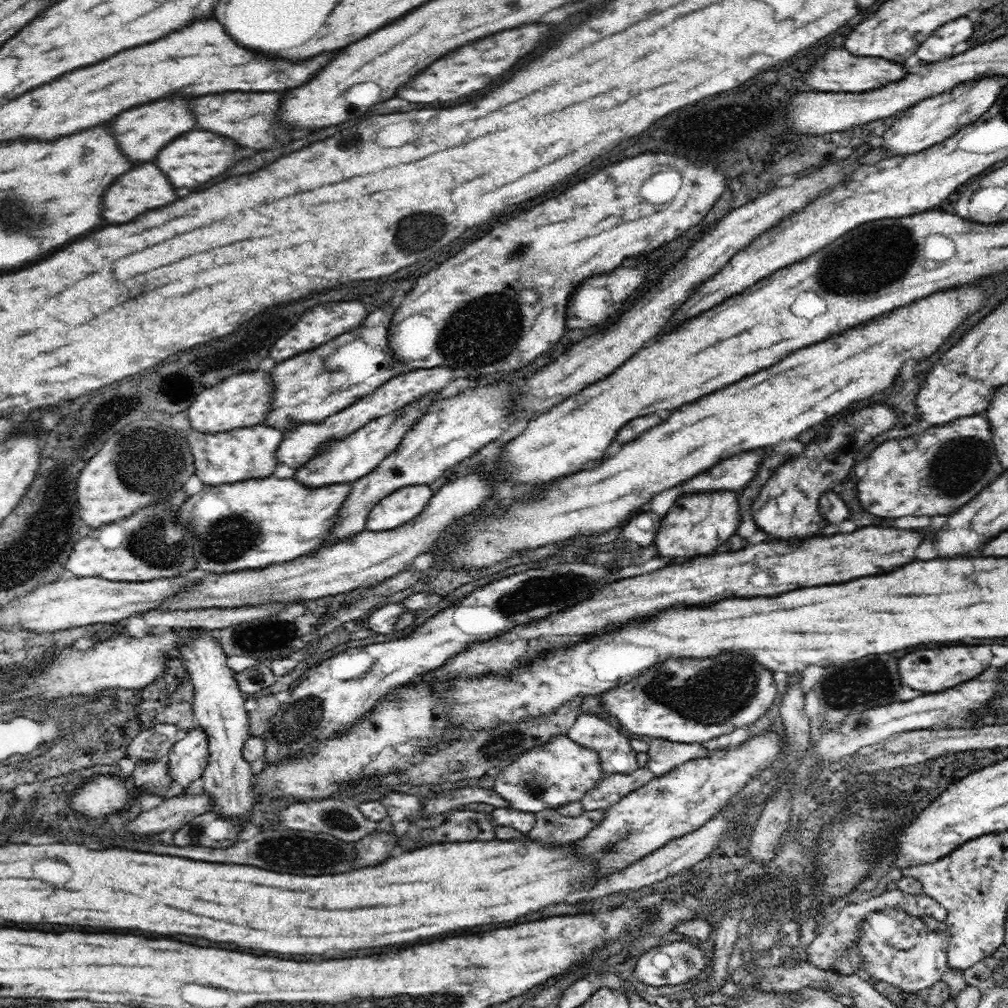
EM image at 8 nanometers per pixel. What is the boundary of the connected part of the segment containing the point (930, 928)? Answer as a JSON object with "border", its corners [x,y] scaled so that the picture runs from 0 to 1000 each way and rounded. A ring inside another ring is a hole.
{"border":[[[879,901],[857,911],[850,939],[856,950],[855,959],[859,959],[865,972],[891,978],[896,985],[908,985],[935,972],[937,964],[942,961],[939,953],[942,931],[936,910],[905,909],[892,901]]]}

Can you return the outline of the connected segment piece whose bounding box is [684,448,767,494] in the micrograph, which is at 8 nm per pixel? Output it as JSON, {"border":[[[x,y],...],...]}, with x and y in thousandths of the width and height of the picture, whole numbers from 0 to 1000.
{"border":[[[758,444],[749,446],[735,447],[724,454],[718,454],[702,465],[702,468],[696,468],[683,478],[679,478],[679,488],[688,490],[688,488],[704,488],[704,486],[736,486],[738,482],[750,472],[756,453],[760,452]]]}

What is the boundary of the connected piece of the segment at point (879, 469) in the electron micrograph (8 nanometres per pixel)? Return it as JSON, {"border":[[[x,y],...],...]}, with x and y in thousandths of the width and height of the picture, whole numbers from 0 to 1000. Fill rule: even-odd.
{"border":[[[977,411],[947,415],[935,423],[922,423],[921,427],[912,432],[899,435],[889,435],[873,440],[861,454],[861,468],[851,478],[851,490],[855,502],[867,510],[877,514],[893,514],[893,512],[929,512],[929,510],[942,511],[966,492],[977,485],[986,474],[996,468],[993,458],[987,449],[982,420]]]}

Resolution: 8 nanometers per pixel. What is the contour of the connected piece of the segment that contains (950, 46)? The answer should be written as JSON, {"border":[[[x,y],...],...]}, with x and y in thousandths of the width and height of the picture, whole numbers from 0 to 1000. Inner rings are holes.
{"border":[[[948,18],[946,22],[940,22],[938,26],[933,26],[909,52],[911,58],[919,62],[931,62],[935,58],[940,58],[946,54],[948,44],[962,38],[966,32],[966,24],[960,18]]]}

